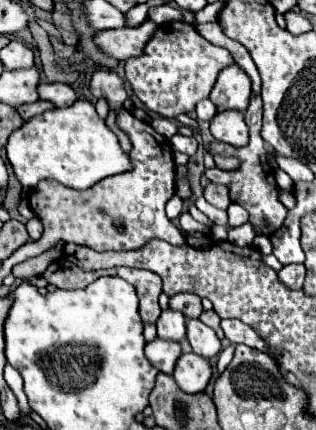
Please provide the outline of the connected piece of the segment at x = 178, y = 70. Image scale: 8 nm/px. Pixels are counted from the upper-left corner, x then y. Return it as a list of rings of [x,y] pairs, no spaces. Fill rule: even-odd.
[[[175,21],[157,27],[141,57],[125,61],[125,77],[131,83],[135,95],[149,111],[173,119],[181,113],[191,113],[197,101],[209,97],[219,71],[229,65],[233,65],[233,57],[227,49],[201,39],[193,25]],[[177,53],[183,57],[179,57]],[[177,59],[183,59],[183,63],[179,61],[177,65]]]

